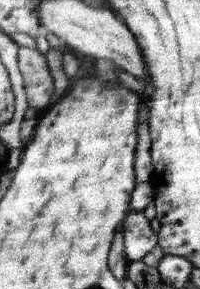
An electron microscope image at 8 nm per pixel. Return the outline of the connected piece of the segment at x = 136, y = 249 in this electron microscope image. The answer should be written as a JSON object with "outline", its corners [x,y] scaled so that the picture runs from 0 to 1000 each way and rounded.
{"outline":[[[655,730],[615,775],[620,869],[650,903],[710,900],[790,851],[785,806],[710,730]]]}

